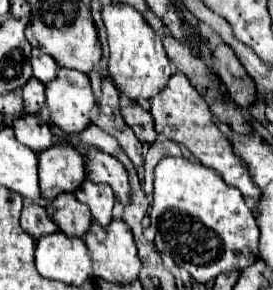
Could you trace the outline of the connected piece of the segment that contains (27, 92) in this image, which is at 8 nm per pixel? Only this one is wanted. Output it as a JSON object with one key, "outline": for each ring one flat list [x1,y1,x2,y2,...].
{"outline":[[35,77,22,88,24,109,29,113,39,113,45,103,45,85,41,85]]}

